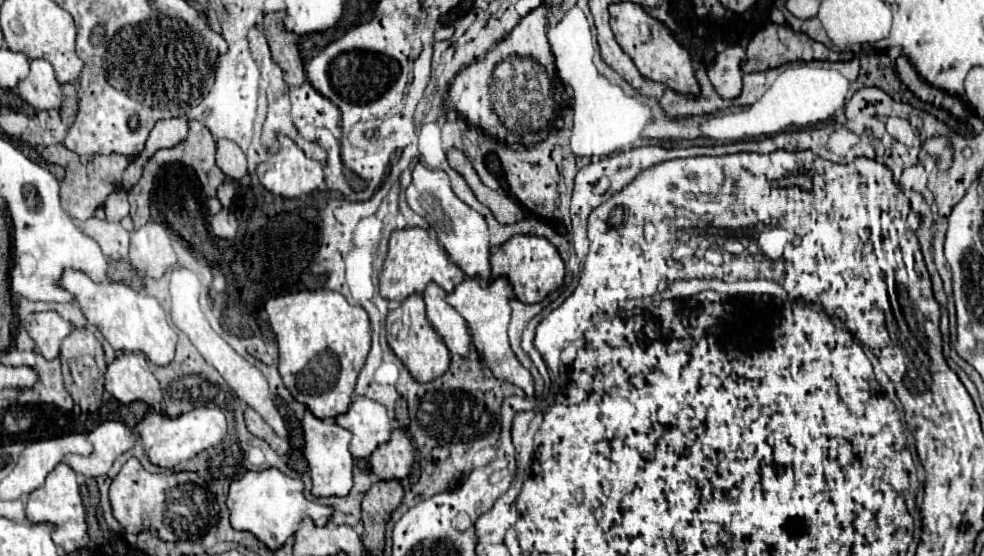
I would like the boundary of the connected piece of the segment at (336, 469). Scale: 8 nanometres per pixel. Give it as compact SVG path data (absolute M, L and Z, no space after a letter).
M309 410L303 416L303 436L305 448L303 454L309 462L309 472L313 478L315 496L345 496L353 486L353 456L349 452L351 432L341 428L333 418L319 420Z

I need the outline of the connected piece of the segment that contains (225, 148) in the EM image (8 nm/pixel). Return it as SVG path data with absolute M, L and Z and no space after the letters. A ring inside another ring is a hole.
M217 142L217 166L231 178L241 178L247 174L247 160L235 142Z

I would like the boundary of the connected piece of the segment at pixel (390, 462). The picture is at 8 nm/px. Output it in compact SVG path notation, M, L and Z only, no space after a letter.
M393 430L391 440L383 446L379 446L369 462L371 470L379 476L379 480L403 480L409 476L409 470L413 466L415 452L413 444L407 436L407 430Z

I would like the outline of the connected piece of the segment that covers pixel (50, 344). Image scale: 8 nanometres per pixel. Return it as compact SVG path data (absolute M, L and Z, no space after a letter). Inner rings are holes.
M53 310L33 312L25 318L25 330L37 344L39 352L51 360L59 356L61 342L71 332L71 324Z

